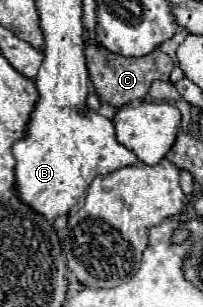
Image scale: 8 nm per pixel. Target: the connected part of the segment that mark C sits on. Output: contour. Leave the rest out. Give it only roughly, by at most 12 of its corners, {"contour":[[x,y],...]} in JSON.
{"contour":[[86,45],[100,99],[122,107],[168,81],[172,59],[160,49],[124,57]]}

